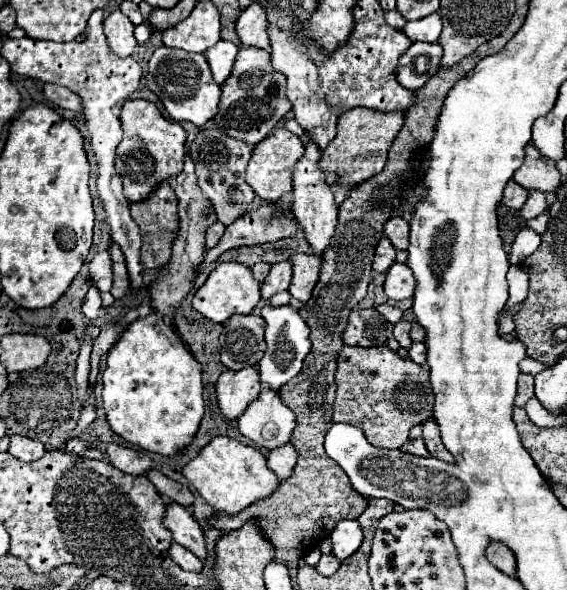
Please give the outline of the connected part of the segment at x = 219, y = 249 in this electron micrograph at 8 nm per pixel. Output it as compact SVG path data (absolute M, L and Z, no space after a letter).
M263 203L259 209L239 217L235 223L231 223L221 237L219 245L213 249L207 249L203 257L203 265L199 265L199 271L203 271L209 263L213 263L221 253L241 247L241 245L259 245L259 243L271 243L279 241L283 237L295 235L297 227L293 225L293 213L289 211L287 215L273 219L271 217L271 205Z

